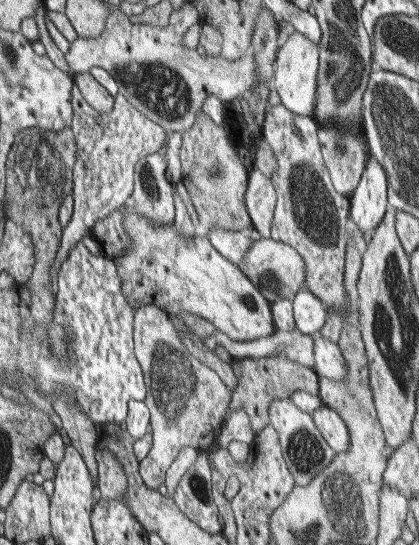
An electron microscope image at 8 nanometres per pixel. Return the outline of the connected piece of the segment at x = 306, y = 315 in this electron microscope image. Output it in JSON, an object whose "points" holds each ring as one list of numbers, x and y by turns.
{"points":[[300,290,292,301,294,319,298,331,313,335,325,325,328,314,327,307,311,291]]}

